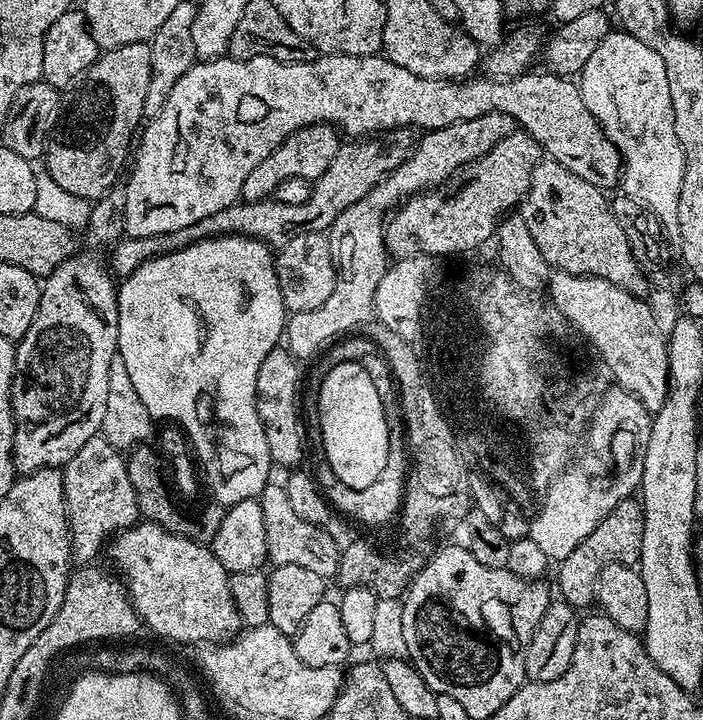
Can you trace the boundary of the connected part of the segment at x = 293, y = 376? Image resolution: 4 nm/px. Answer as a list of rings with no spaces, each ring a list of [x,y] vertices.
[[[277,346],[262,358],[258,366],[256,405],[262,430],[266,430],[266,446],[270,446],[273,465],[292,470],[306,460],[306,424],[302,419],[302,395],[300,396],[300,368],[295,356],[287,347]]]

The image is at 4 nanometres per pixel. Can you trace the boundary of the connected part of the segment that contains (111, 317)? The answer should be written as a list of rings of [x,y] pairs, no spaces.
[[[73,254],[66,262],[62,262],[54,271],[46,277],[40,289],[40,301],[38,302],[38,314],[34,314],[34,322],[30,322],[30,330],[15,345],[16,349],[16,377],[12,379],[12,413],[16,418],[16,433],[14,434],[14,446],[12,447],[12,466],[17,473],[29,474],[43,468],[63,469],[64,465],[90,442],[102,429],[102,418],[106,418],[106,394],[110,382],[110,362],[117,359],[118,353],[118,291],[117,281],[111,271],[96,256],[80,256]]]

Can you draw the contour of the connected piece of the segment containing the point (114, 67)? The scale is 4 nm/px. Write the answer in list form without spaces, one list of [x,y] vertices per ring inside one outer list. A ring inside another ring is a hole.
[[[150,43],[127,44],[101,51],[96,61],[84,71],[83,77],[63,93],[60,117],[52,135],[46,141],[42,157],[43,163],[48,163],[46,175],[54,178],[54,182],[58,182],[62,190],[83,200],[95,202],[105,196],[119,181],[116,179],[119,178],[120,171],[122,171],[121,176],[125,171],[134,137],[145,117],[144,103],[146,102],[146,89],[149,87]]]

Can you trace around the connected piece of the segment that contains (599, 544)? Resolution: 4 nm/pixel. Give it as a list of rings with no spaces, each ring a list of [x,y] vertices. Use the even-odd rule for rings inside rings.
[[[629,498],[618,502],[594,532],[587,536],[566,559],[559,561],[556,572],[556,584],[560,587],[563,603],[571,604],[577,610],[583,610],[589,603],[593,603],[596,594],[598,574],[608,564],[635,565],[640,558],[642,550],[642,530],[644,529],[644,506],[639,499]]]

